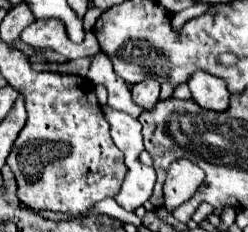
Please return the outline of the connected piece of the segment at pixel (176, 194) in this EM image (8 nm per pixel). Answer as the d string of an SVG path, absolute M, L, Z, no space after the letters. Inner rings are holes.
M186 158L176 160L170 166L168 178L164 182L164 200L166 200L164 208L168 212L178 208L200 188L202 182L204 182L204 172L196 164L192 164Z

